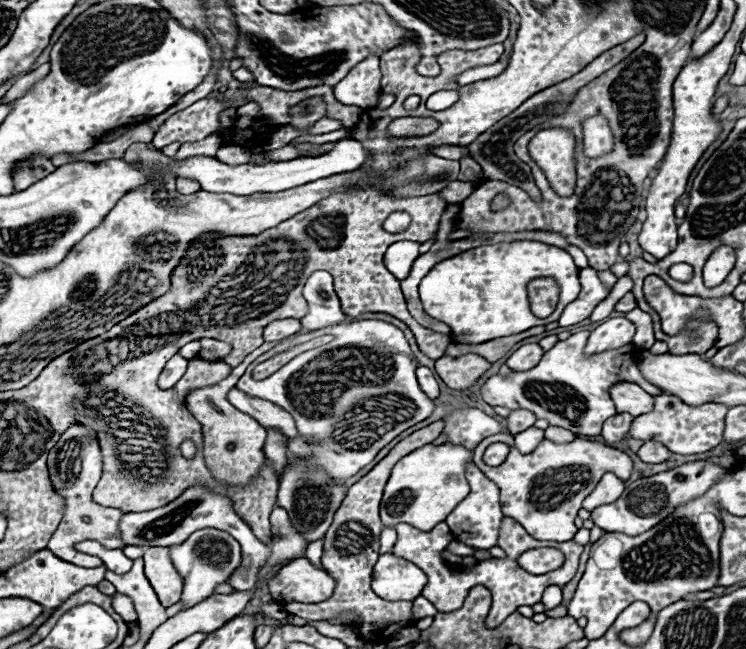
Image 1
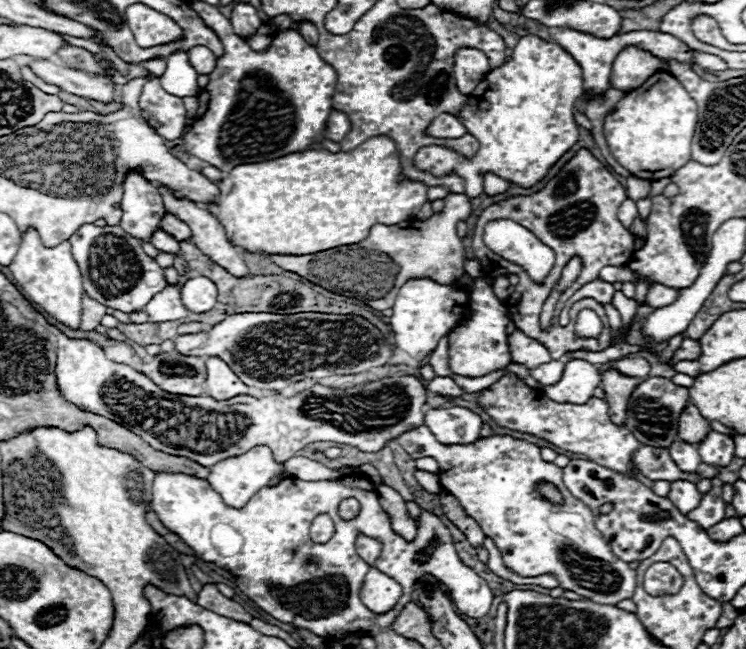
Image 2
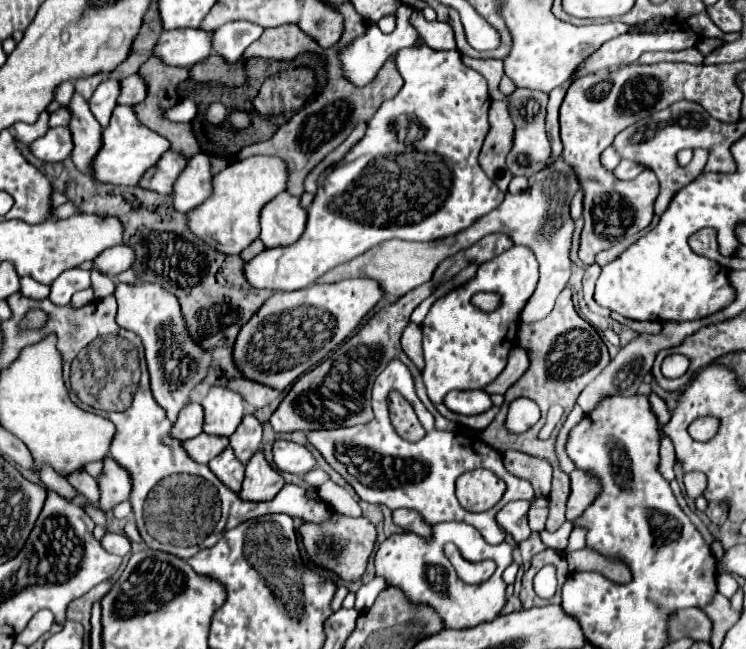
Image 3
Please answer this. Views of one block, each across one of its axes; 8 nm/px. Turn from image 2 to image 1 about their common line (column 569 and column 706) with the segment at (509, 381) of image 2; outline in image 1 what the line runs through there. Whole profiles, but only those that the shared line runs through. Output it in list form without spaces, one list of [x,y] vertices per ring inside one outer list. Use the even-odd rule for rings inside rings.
[[[660,394],[654,398],[654,410],[652,412],[634,418],[634,422],[628,430],[628,438],[644,440],[644,442],[656,440],[656,442],[664,444],[668,450],[672,450],[674,454],[682,454],[682,456],[708,452],[722,442],[726,412],[728,412],[728,406],[724,406],[724,404],[688,406],[682,400],[678,400],[676,396]]]

